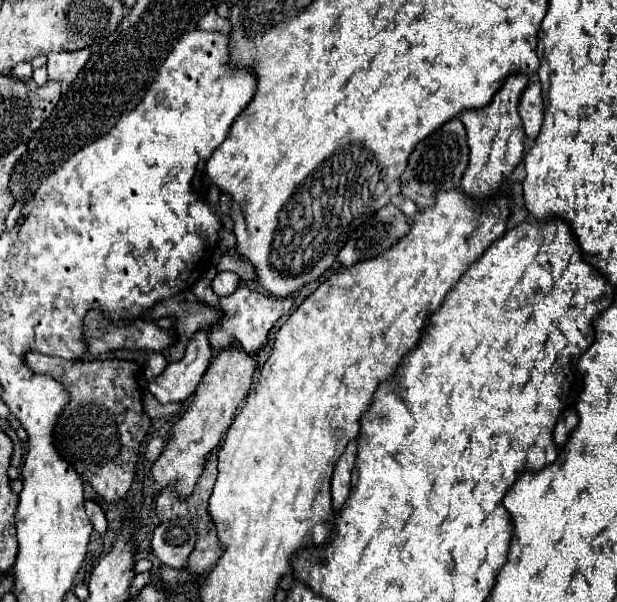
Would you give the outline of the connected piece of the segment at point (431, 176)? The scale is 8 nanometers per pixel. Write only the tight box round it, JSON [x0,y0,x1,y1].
[401,119,469,209]

